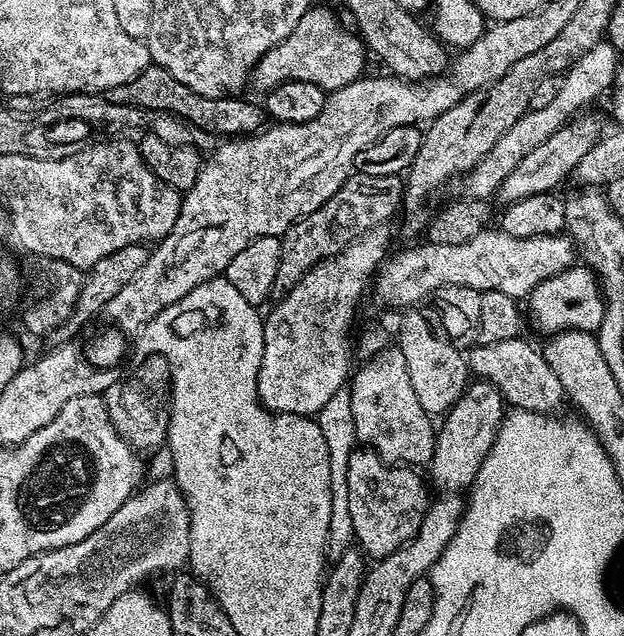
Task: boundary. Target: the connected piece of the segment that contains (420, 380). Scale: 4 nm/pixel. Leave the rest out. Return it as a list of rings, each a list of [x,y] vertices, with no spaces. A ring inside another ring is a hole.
[[[409,310],[399,326],[399,342],[397,348],[403,352],[407,362],[411,386],[425,411],[431,416],[448,413],[450,407],[461,398],[462,392],[469,383],[468,361],[454,347],[452,341],[442,338],[438,331],[428,324],[419,310]]]

